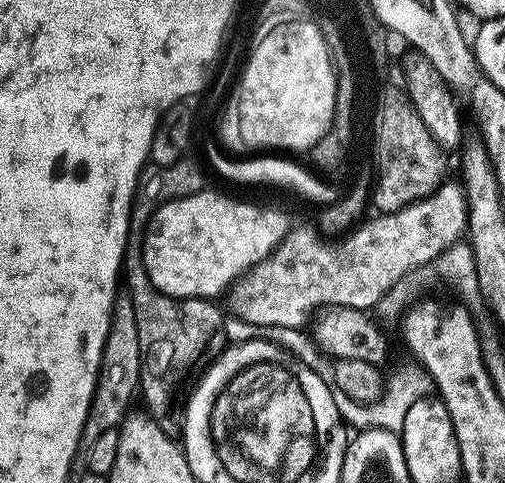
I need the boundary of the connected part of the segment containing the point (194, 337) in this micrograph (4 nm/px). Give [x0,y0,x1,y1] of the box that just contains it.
[121,157,225,411]

